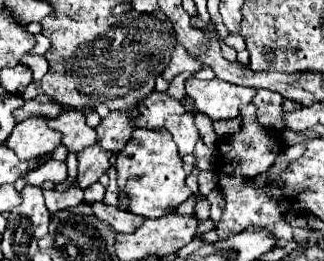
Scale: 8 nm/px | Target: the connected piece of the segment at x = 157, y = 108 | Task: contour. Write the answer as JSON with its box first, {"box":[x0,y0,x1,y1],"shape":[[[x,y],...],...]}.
{"box":[135,91,185,129],"shape":[[[153,91],[137,107],[139,107],[141,115],[135,119],[135,125],[145,127],[145,129],[161,129],[169,115],[183,115],[185,113],[185,107],[181,105],[181,101],[171,99],[169,95],[159,93],[159,91]]]}

